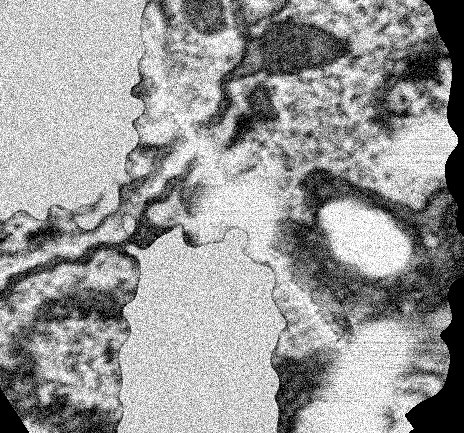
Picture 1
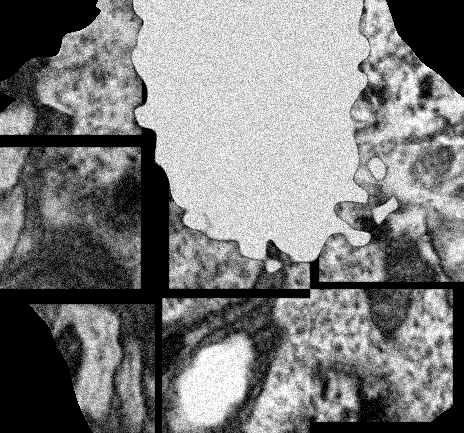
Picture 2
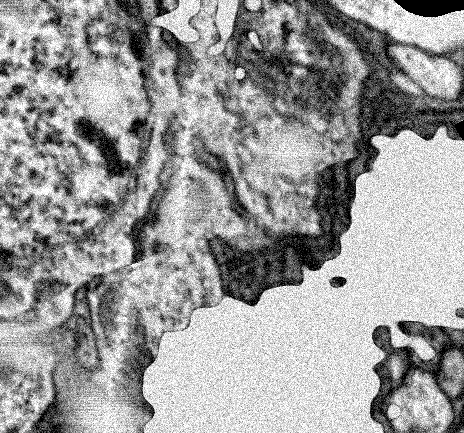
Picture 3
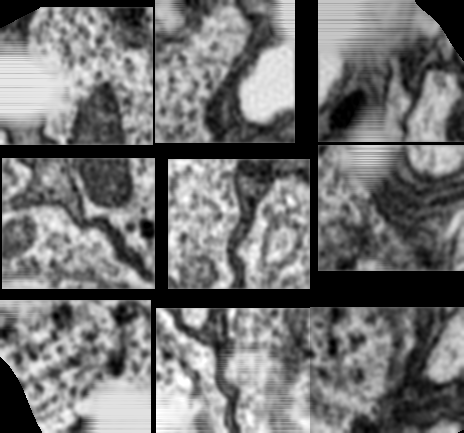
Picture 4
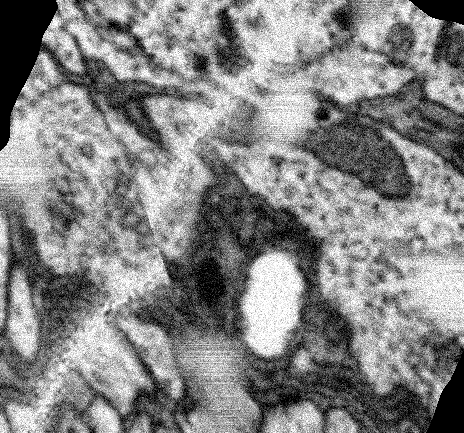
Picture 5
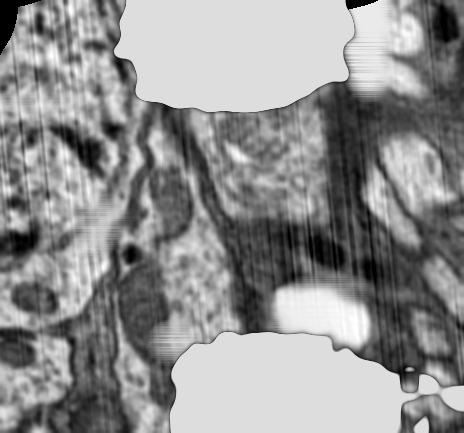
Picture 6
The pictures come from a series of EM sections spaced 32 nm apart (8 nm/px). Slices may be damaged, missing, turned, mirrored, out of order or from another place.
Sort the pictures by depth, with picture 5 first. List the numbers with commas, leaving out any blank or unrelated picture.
5, 6, 3, 4, 1, 2

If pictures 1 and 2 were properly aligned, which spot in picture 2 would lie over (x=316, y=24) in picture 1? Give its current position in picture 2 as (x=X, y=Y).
(x=413, y=308)

